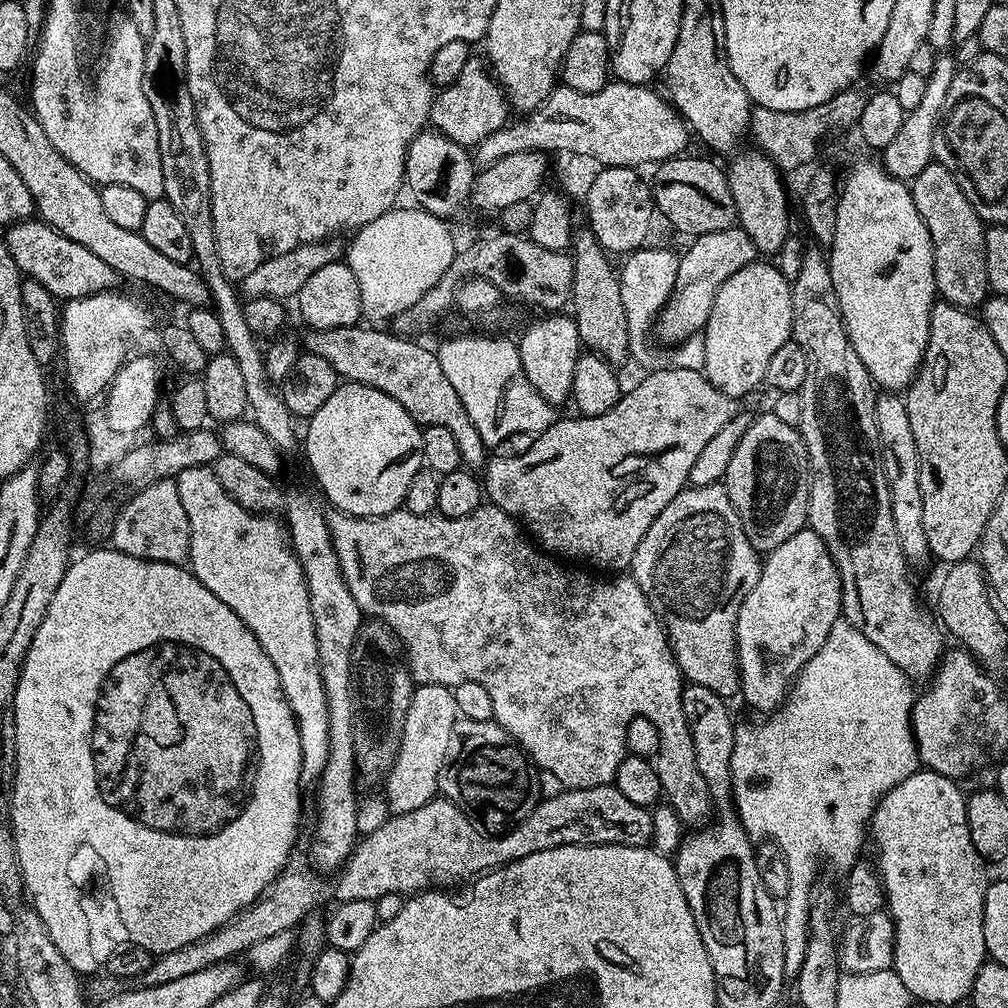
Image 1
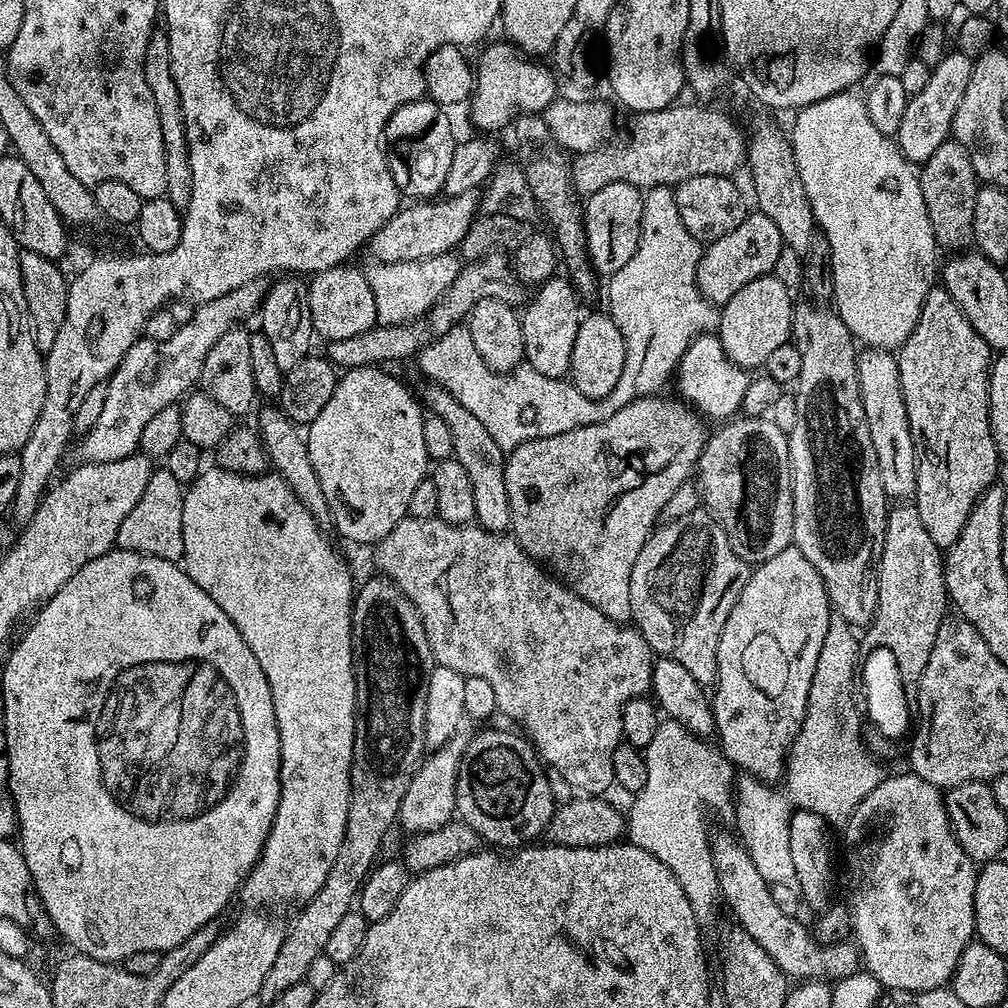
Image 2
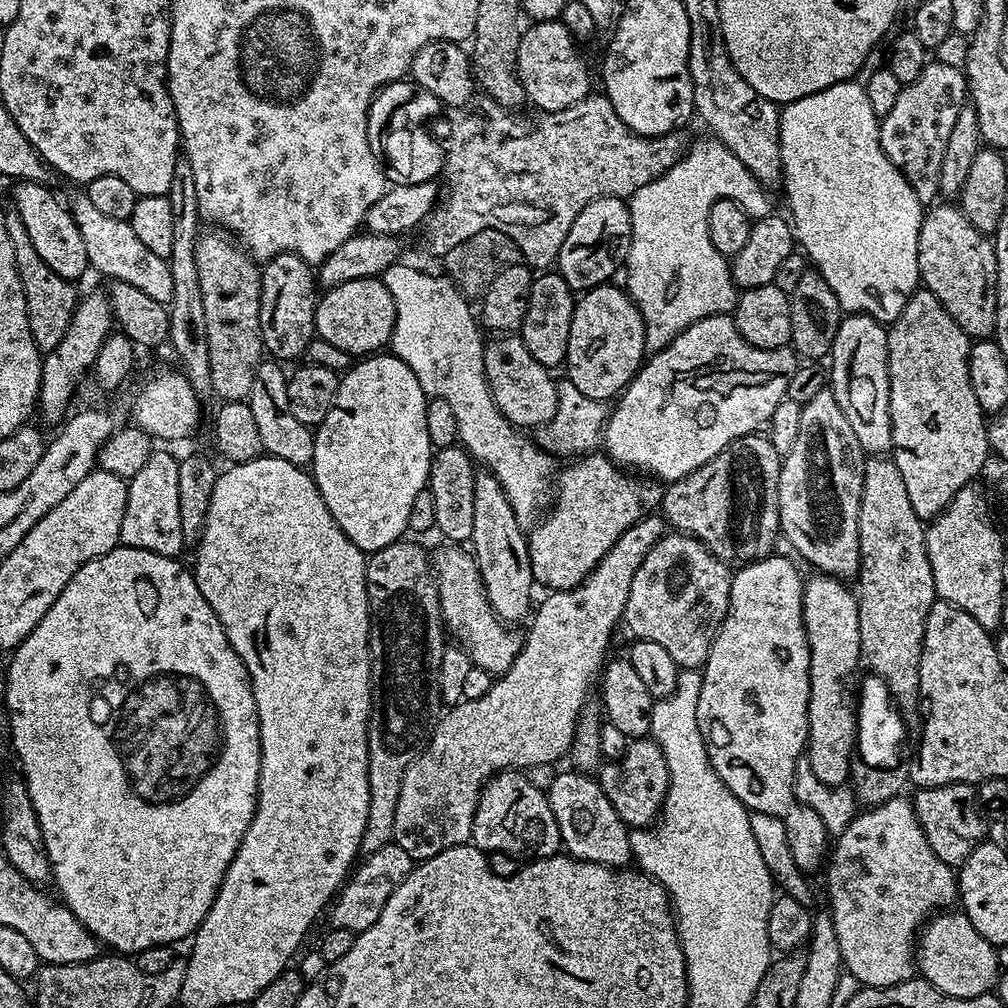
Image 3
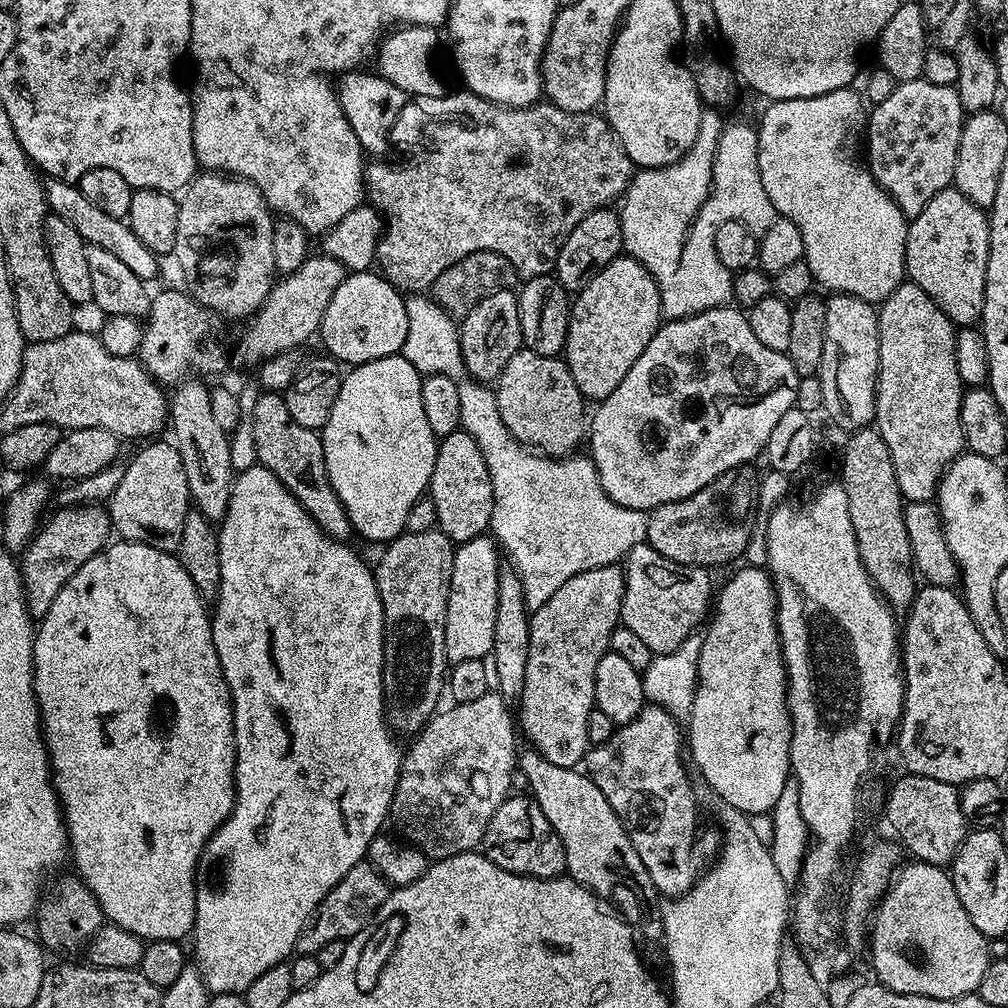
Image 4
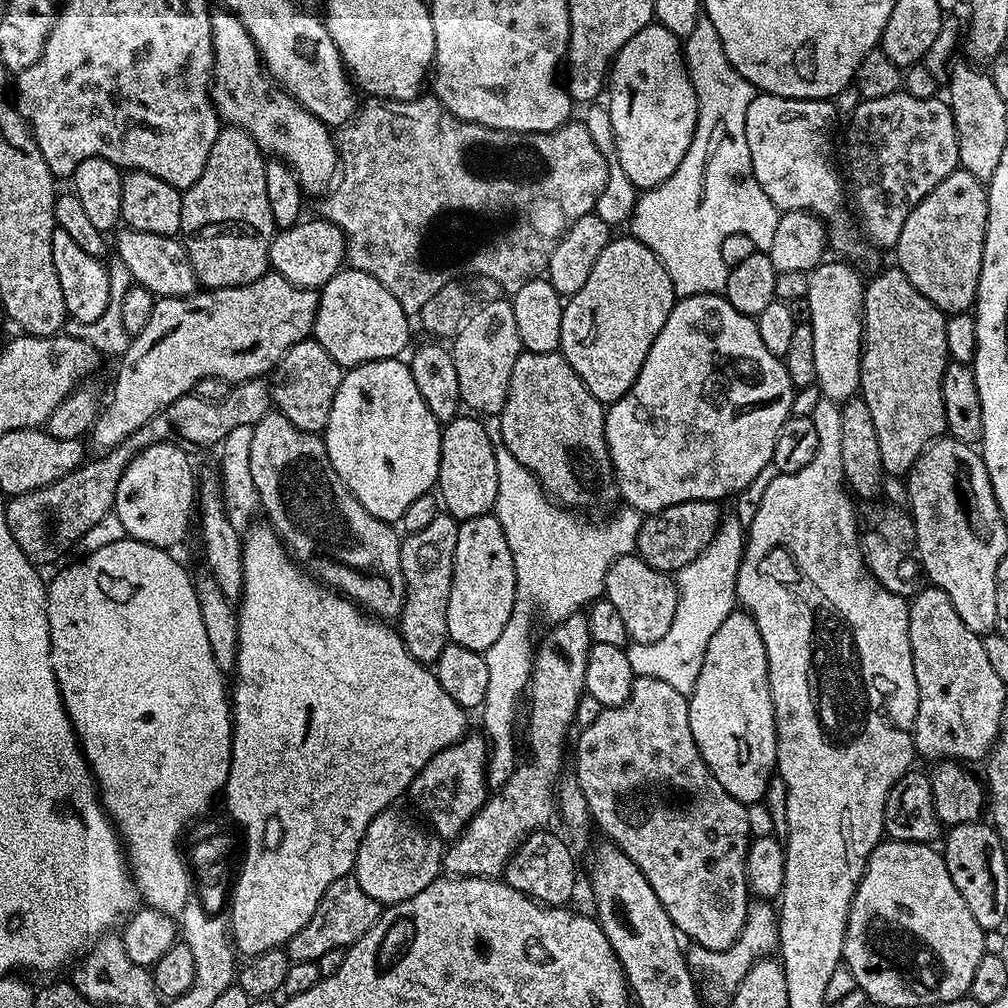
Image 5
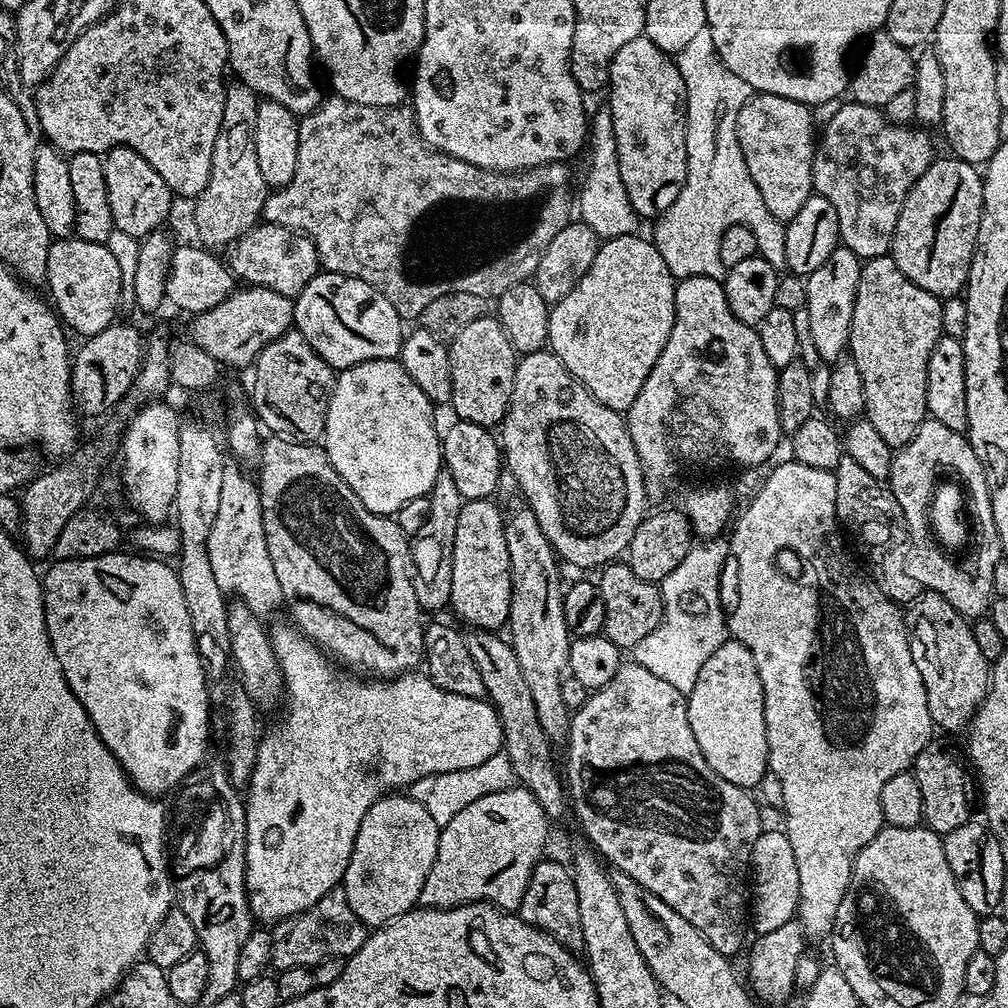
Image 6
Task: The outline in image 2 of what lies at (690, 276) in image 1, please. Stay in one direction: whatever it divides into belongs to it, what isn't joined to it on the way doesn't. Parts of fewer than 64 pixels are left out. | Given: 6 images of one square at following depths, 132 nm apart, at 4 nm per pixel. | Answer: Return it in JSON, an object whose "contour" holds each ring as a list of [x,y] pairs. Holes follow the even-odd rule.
{"contour":[[[752,210],[745,215],[744,221],[730,234],[722,234],[722,238],[711,241],[701,251],[700,261],[696,267],[696,281],[698,290],[717,306],[722,306],[746,286],[746,282],[754,282],[754,278],[771,276],[775,273],[778,254],[782,254],[785,245],[782,234],[774,224],[773,218],[768,218],[766,214],[759,210]]]}

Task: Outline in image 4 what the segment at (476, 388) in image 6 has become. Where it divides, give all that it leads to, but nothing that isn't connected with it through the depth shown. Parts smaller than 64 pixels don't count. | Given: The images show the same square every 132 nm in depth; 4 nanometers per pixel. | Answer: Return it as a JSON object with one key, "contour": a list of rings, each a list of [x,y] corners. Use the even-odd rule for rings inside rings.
{"contour":[[[501,290],[482,298],[459,325],[460,349],[464,359],[464,371],[471,379],[494,382],[502,374],[506,362],[520,351],[524,339],[520,325],[520,297],[515,291]]]}

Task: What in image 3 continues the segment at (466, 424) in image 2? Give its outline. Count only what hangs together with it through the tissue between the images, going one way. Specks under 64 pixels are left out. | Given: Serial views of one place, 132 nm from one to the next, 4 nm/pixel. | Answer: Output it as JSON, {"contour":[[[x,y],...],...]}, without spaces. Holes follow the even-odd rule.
{"contour":[[[487,470],[477,471],[474,482],[474,530],[470,548],[497,618],[509,626],[516,626],[519,620],[527,621],[534,608],[534,581],[526,529],[518,522],[514,506],[510,506],[510,498],[506,498],[506,490],[502,490],[498,478]]]}

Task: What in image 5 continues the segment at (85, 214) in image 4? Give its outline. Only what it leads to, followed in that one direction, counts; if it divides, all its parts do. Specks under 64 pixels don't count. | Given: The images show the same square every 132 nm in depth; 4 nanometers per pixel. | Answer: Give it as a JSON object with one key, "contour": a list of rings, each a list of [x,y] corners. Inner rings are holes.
{"contour":[[[125,227],[123,231],[115,233],[117,236],[116,244],[114,240],[114,256],[115,259],[126,262],[126,270],[130,270],[133,281],[139,287],[157,298],[190,296],[197,291],[198,281],[194,274],[194,266],[190,266],[190,258],[183,243],[176,236],[146,234],[146,230],[134,230],[130,227]]]}

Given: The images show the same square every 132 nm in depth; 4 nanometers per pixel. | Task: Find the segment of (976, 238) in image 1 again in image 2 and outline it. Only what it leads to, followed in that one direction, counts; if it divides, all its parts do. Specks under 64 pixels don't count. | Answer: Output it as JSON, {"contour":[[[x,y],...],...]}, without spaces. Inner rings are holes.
{"contour":[[[949,138],[942,142],[942,146],[938,146],[938,150],[934,150],[925,164],[919,165],[918,171],[926,214],[930,218],[937,245],[941,249],[967,249],[972,244],[974,234],[974,198],[978,181],[966,146],[962,146],[955,138]]]}

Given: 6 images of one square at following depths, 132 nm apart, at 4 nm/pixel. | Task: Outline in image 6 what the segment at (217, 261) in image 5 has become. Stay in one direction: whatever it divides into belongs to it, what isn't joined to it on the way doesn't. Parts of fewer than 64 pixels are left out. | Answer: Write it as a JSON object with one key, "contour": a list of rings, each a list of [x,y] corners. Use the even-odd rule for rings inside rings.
{"contour":[[[232,82],[227,85],[222,106],[222,126],[218,126],[218,138],[214,138],[214,158],[210,162],[210,178],[206,186],[195,197],[196,209],[192,212],[192,220],[196,223],[199,243],[209,250],[221,250],[229,244],[235,245],[240,237],[255,228],[264,214],[264,203],[269,194],[268,183],[262,178],[262,170],[258,167],[258,153],[254,146],[254,126],[258,118],[260,100],[254,90],[245,84]]]}

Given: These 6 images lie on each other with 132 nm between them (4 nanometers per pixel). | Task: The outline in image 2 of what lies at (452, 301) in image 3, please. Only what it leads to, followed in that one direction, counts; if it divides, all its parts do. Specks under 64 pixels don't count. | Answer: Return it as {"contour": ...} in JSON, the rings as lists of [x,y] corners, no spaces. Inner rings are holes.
{"contour":[[[447,252],[434,258],[422,258],[414,262],[376,262],[366,275],[370,290],[374,290],[374,310],[377,324],[403,324],[419,318],[436,305],[445,290],[458,278],[462,267],[459,255]]]}

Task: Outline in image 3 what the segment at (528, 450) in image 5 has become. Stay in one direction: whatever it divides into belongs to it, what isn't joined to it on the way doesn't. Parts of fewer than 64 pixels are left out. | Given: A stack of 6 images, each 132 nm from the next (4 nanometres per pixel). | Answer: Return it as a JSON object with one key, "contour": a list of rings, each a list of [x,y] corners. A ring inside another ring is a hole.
{"contour":[[[500,334],[492,339],[496,340],[489,339],[484,346],[484,373],[498,410],[502,410],[505,418],[521,430],[535,430],[541,424],[550,422],[550,418],[554,418],[554,410],[558,410],[557,377],[552,377],[555,375],[550,369],[542,366],[542,362],[538,362],[538,358],[534,358],[534,354],[530,354],[530,350],[526,350],[524,341],[519,335]]]}

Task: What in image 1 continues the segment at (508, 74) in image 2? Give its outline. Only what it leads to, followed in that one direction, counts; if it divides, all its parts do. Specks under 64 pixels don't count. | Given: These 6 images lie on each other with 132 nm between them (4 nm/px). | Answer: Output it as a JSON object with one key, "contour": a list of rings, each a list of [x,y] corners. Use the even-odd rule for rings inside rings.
{"contour":[[[476,54],[469,55],[462,74],[435,93],[430,117],[431,127],[435,131],[469,150],[475,149],[482,138],[490,138],[494,130],[503,128],[510,120],[510,105],[504,89],[497,84],[489,65],[481,57],[480,60]]]}

